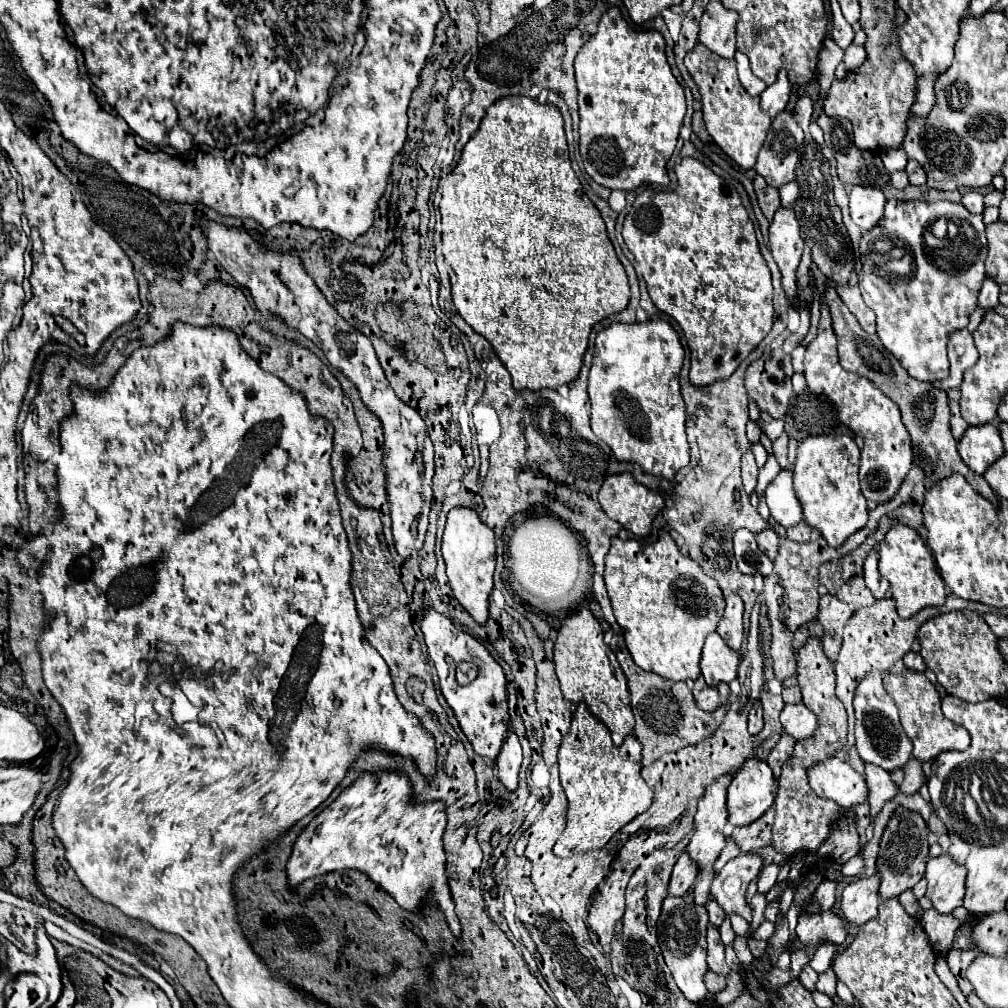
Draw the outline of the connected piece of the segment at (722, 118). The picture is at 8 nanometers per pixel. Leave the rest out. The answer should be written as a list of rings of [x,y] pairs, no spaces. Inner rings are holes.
[[[696,44],[684,58],[684,66],[688,68],[692,80],[696,82],[700,96],[702,96],[702,110],[706,130],[710,132],[712,140],[742,168],[752,168],[756,164],[756,156],[762,148],[762,142],[768,134],[772,124],[770,116],[760,110],[758,98],[752,98],[740,84],[736,74],[734,58],[726,60],[718,54],[710,52],[706,46]]]

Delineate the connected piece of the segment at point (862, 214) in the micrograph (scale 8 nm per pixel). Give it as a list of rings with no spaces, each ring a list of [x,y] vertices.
[[[854,186],[850,192],[850,216],[856,226],[870,230],[882,218],[886,198],[880,188],[872,186]]]

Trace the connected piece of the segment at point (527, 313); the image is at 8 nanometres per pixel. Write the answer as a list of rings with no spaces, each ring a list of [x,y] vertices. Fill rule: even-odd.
[[[504,96],[502,100],[496,100],[486,110],[486,116],[482,118],[478,132],[474,132],[474,136],[466,142],[456,168],[448,174],[448,178],[442,184],[440,202],[436,204],[436,230],[440,230],[444,258],[450,268],[454,306],[458,314],[492,344],[494,352],[498,354],[498,358],[510,372],[512,384],[516,390],[558,388],[560,384],[572,382],[580,372],[582,356],[588,348],[590,328],[602,318],[618,314],[628,306],[630,286],[628,286],[626,270],[614,252],[614,246],[608,238],[608,232],[606,232],[606,226],[598,208],[584,194],[580,180],[576,178],[570,166],[568,144],[566,144],[566,134],[564,134],[564,118],[562,118],[562,112],[552,104],[540,104],[534,98],[526,98],[526,96]]]

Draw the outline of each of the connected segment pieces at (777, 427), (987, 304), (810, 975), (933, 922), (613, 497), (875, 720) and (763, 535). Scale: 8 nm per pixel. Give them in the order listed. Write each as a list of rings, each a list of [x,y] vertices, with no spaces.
[[[760,416],[760,428],[768,438],[778,438],[784,432],[784,420],[774,420],[772,416]]]
[[[984,280],[982,284],[982,290],[980,290],[980,296],[978,296],[978,308],[982,308],[984,312],[990,312],[990,310],[996,310],[996,306],[1000,304],[998,302],[998,284],[992,282],[992,280]]]
[[[806,966],[806,968],[802,970],[802,974],[798,976],[798,980],[800,980],[800,982],[802,982],[802,986],[806,986],[806,988],[816,988],[818,974],[816,974],[810,966]]]
[[[934,908],[928,910],[928,912],[924,912],[924,916],[920,918],[920,924],[922,924],[922,928],[924,928],[924,932],[926,932],[932,948],[938,954],[948,952],[948,948],[954,942],[954,932],[960,926],[960,922],[954,916],[940,914]]]
[[[630,472],[624,474],[616,474],[616,476],[608,476],[598,492],[598,500],[602,510],[616,522],[620,522],[626,530],[630,530],[636,536],[648,536],[652,530],[652,520],[654,516],[664,508],[664,498],[650,490],[644,484],[638,484]]]
[[[870,672],[858,684],[854,692],[854,710],[856,710],[856,750],[864,762],[882,766],[884,770],[892,772],[894,768],[904,766],[912,758],[912,744],[906,738],[900,720],[898,720],[898,710],[890,696],[886,694],[882,686],[886,672]]]
[[[766,528],[766,530],[762,530],[760,534],[756,534],[756,542],[758,542],[760,550],[762,550],[770,560],[776,558],[776,554],[778,554],[778,534],[776,534],[772,528]]]

